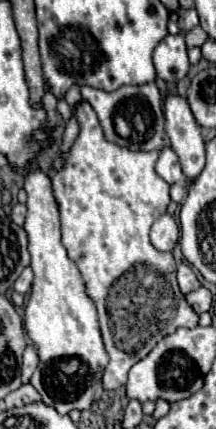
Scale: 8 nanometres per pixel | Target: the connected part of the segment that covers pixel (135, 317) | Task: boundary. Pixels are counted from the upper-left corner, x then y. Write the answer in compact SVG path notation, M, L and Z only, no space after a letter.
M86 101L76 107L76 119L80 125L80 133L72 143L72 147L68 149L62 169L54 173L52 187L60 207L62 245L66 247L68 257L76 263L84 279L88 297L96 305L104 347L110 357L102 383L104 389L116 389L126 383L130 367L140 359L144 359L144 355L148 355L148 351L152 351L152 347L156 347L160 339L172 335L172 331L176 331L178 327L196 327L198 315L186 303L184 295L178 289L176 263L172 253L154 249L148 237L152 223L166 213L166 207L170 203L170 193L168 193L170 185L154 171L158 153L128 151L124 147L106 141L94 109Z

